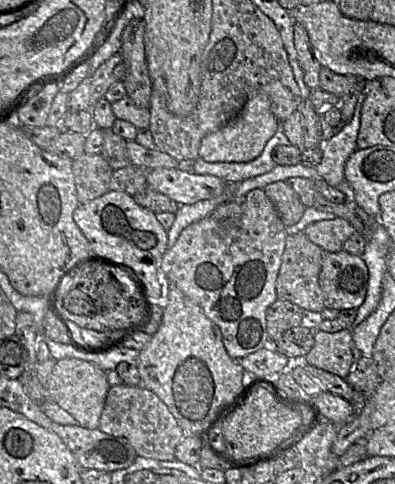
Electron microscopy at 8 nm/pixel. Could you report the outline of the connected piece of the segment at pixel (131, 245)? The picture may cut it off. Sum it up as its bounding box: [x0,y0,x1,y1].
[73,190,170,305]

